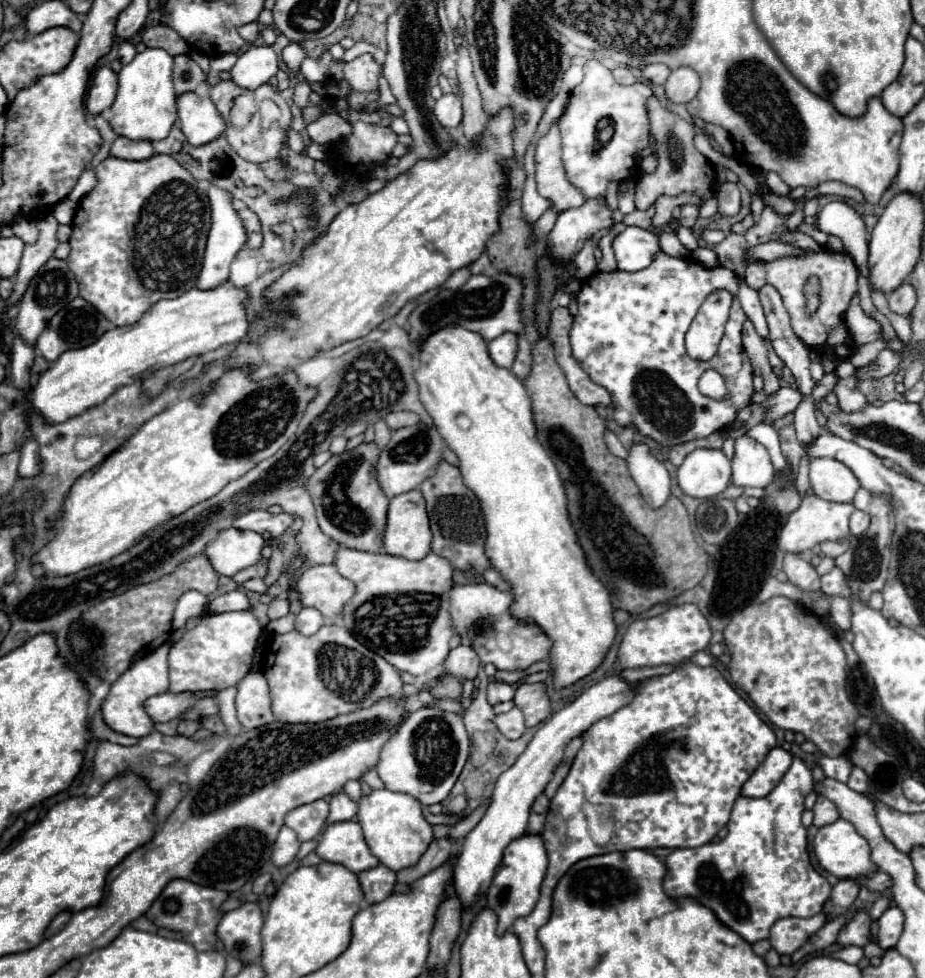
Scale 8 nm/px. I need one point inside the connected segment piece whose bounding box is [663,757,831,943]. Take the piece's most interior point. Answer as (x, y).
(761, 872)

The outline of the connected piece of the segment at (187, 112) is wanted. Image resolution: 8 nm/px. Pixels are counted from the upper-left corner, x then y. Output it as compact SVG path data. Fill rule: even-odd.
M183 93L177 97L177 115L181 119L183 135L195 147L215 141L227 129L227 123L217 113L213 101L209 101L209 97L199 97L197 93Z

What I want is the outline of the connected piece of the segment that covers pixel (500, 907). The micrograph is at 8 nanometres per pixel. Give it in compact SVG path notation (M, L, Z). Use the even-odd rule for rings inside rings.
M523 835L507 845L507 849L503 851L501 867L497 869L493 883L487 891L487 907L493 909L493 913L499 919L497 935L505 935L517 917L525 917L533 911L539 899L539 887L543 883L545 871L547 871L547 853L539 835Z

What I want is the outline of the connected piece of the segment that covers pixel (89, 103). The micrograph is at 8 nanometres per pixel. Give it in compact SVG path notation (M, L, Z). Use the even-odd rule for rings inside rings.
M99 67L87 93L85 101L87 111L99 115L103 109L113 105L115 93L117 93L117 73L111 67Z

